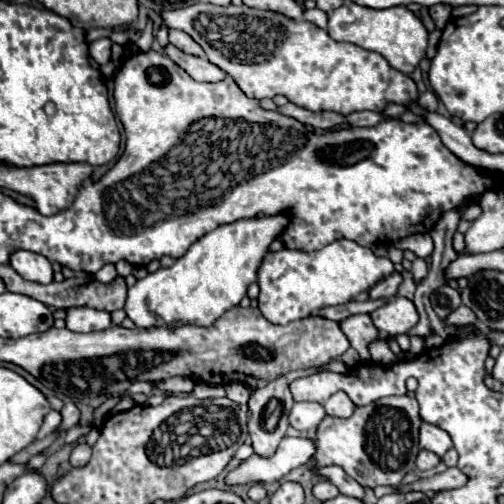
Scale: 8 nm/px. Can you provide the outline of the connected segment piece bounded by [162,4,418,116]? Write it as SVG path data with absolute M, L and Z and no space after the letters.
M192 4L162 14L168 28L188 32L206 52L208 60L224 70L248 98L274 98L276 94L286 96L292 104L312 112L338 112L348 116L360 110L384 112L388 104L412 104L418 98L414 80L394 70L384 56L378 52L362 50L348 42L336 42L330 34L308 20L292 20L278 12L256 10L248 6L214 6L214 4Z

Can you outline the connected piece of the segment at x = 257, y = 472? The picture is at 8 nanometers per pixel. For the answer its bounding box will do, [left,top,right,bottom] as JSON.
[226,438,316,484]

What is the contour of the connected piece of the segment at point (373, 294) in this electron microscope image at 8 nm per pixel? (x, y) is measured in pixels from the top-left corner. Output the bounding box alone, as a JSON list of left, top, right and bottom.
[370,274,402,300]

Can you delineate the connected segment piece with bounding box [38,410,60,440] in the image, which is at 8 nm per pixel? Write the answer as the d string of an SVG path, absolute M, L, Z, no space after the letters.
M52 410L46 418L44 418L44 424L42 424L42 428L38 430L38 440L42 440L44 436L48 436L56 426L60 424L60 412L56 412L56 410Z

